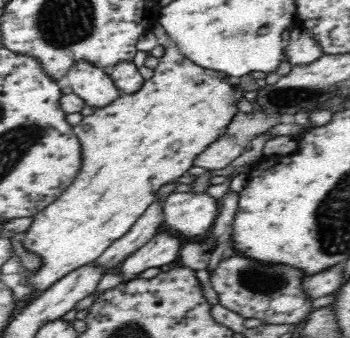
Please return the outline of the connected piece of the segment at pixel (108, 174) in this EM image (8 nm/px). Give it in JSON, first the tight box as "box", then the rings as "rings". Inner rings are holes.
{"box":[19,22,241,306],"rings":[[[159,22],[153,27],[152,31],[158,39],[159,45],[165,47],[165,53],[159,58],[158,65],[154,69],[154,74],[149,80],[144,80],[143,87],[139,88],[134,94],[125,94],[123,97],[118,97],[114,102],[111,102],[108,107],[103,109],[96,109],[93,115],[84,117],[83,121],[79,125],[74,127],[75,136],[79,139],[81,145],[81,170],[75,177],[74,183],[71,184],[67,189],[50,205],[47,205],[43,211],[39,214],[35,214],[30,227],[24,232],[22,247],[31,254],[35,254],[41,265],[26,275],[27,285],[30,284],[32,289],[29,295],[26,295],[25,300],[19,303],[19,306],[32,302],[35,298],[38,298],[47,288],[50,288],[58,279],[61,279],[64,275],[67,275],[70,271],[85,265],[96,259],[105,252],[117,239],[120,239],[122,235],[125,235],[134,223],[143,215],[143,212],[153,203],[158,195],[158,189],[165,184],[169,184],[181,178],[190,168],[193,167],[195,157],[202,153],[207,147],[211,146],[225,131],[227,131],[230,120],[238,112],[237,99],[241,99],[241,88],[235,90],[231,86],[230,79],[221,72],[208,70],[207,68],[201,67],[196,63],[193,63],[189,58],[185,57],[179,48],[173,43],[173,40],[169,37],[163,26]]]}

